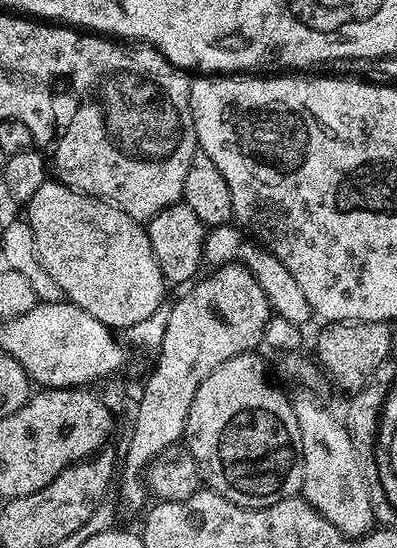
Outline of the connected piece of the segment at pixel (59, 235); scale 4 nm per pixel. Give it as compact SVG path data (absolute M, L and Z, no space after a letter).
M48 180L45 184L41 184L41 188L37 188L37 192L33 192L33 196L25 204L25 210L27 210L26 221L30 223L33 237L36 240L36 255L39 257L40 264L49 272L49 275L53 276L66 301L89 312L89 316L101 320L101 324L111 327L115 332L126 331L127 327L133 324L141 324L141 320L149 320L149 316L153 316L153 312L157 312L164 305L163 297L167 294L169 283L163 277L161 264L157 264L157 256L153 256L153 244L149 244L149 236L144 223L133 220L133 216L126 214L120 206L115 206L113 203L105 201L104 198L94 198L91 194L82 194L80 190L70 190L61 181Z

